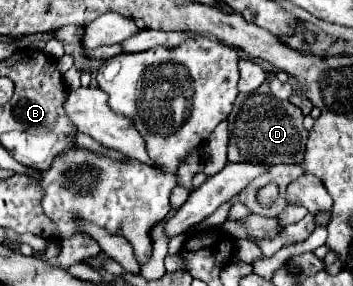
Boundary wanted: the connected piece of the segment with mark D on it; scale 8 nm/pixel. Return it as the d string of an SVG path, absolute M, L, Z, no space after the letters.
M269 78L249 94L239 94L233 112L229 114L229 162L265 162L265 164L295 164L303 160L305 144L307 144L307 130L303 126L303 112L299 106L277 100L271 94Z

